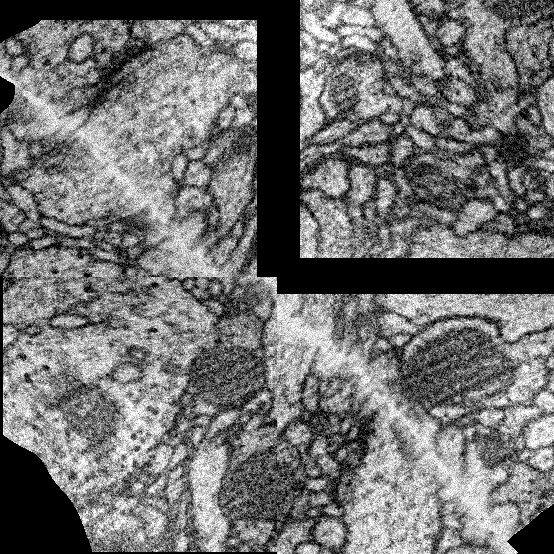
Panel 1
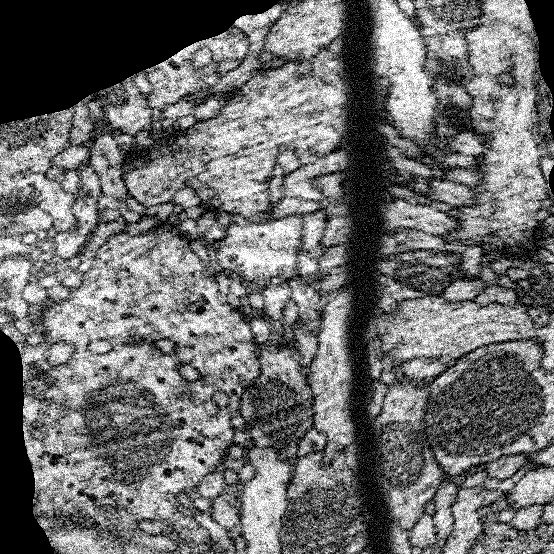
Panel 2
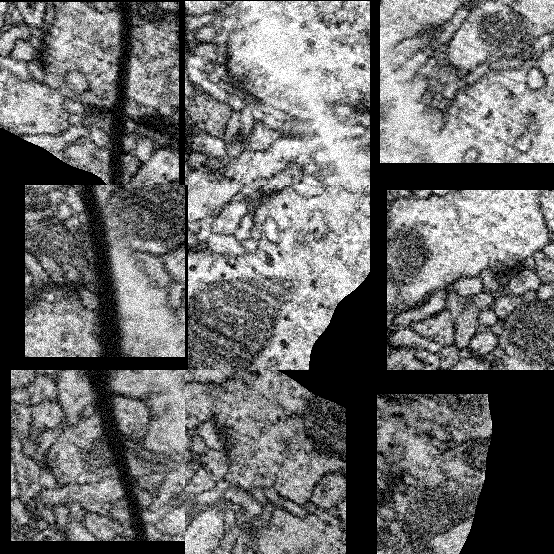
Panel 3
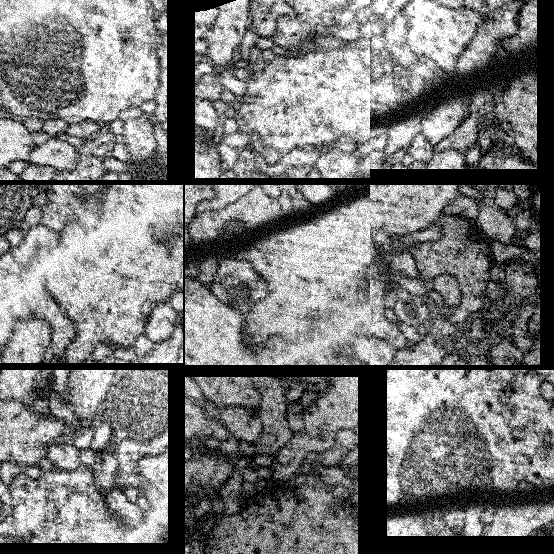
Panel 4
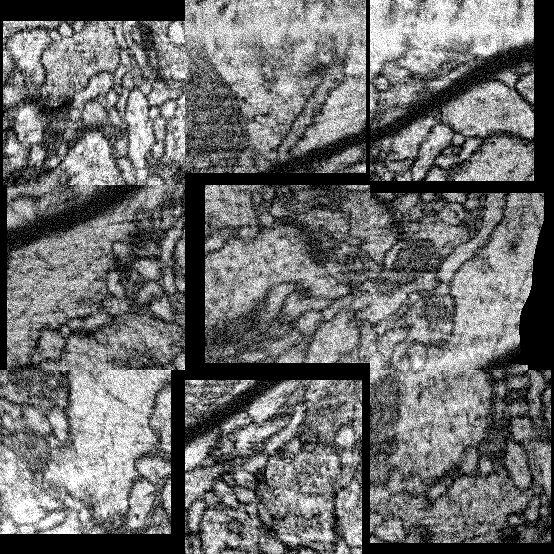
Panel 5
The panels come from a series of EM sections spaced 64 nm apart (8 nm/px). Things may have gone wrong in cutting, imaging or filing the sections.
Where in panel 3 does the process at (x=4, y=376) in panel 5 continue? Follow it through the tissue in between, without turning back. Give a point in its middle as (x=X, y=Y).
(x=464, y=310)

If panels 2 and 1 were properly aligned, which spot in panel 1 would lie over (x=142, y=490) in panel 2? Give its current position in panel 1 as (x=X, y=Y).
(x=116, y=476)

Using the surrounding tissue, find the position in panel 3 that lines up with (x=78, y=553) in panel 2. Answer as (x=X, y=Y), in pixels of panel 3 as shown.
(x=358, y=271)

